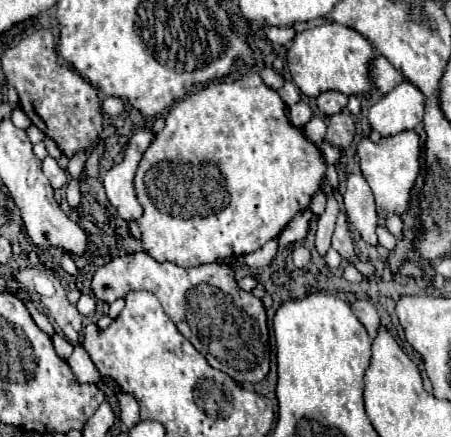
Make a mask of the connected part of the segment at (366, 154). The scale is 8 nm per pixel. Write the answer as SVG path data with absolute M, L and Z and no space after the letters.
M402 131L392 137L382 137L378 143L370 141L370 137L362 137L358 141L356 155L360 161L362 175L374 193L380 219L392 213L402 215L408 209L410 187L414 185L418 171L420 171L418 153L420 153L420 137L416 131Z

